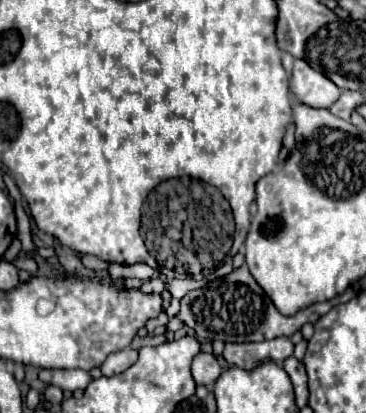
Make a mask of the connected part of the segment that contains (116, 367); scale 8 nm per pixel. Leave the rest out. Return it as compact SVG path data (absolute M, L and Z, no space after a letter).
M126 348L126 350L120 350L120 352L110 354L106 358L106 362L100 366L100 370L102 370L104 376L116 376L116 374L124 372L126 368L130 368L136 360L138 360L138 350Z

